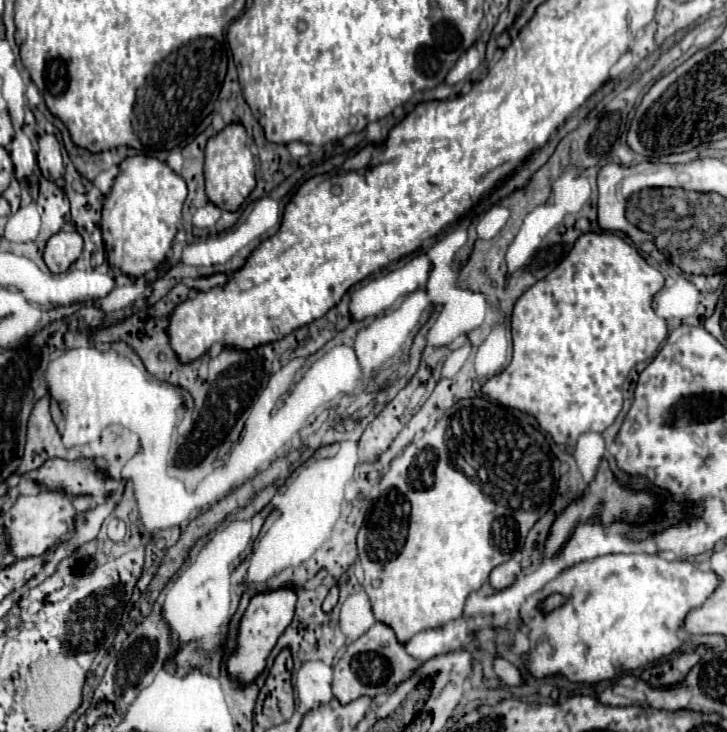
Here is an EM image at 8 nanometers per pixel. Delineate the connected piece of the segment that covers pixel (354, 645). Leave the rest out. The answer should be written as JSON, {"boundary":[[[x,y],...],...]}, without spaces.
{"boundary":[[[376,622],[358,640],[350,642],[346,646],[346,652],[334,664],[332,692],[342,704],[348,704],[360,696],[376,696],[382,694],[382,690],[398,686],[398,682],[408,678],[416,666],[420,664],[404,652],[404,646],[396,640],[394,630],[384,622]]]}

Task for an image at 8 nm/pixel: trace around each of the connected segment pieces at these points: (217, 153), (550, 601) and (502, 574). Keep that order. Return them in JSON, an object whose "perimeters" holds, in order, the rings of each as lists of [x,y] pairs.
{"perimeters":[[[[228,124],[222,132],[218,132],[214,138],[206,144],[206,162],[204,162],[204,176],[206,176],[206,196],[212,204],[216,204],[222,210],[236,212],[240,204],[248,198],[248,194],[256,186],[254,178],[254,156],[250,152],[248,134],[244,126],[240,124]]],[[[550,594],[546,600],[542,600],[542,604],[540,604],[540,610],[546,614],[546,612],[550,612],[550,610],[554,610],[554,608],[558,608],[558,606],[562,606],[564,604],[564,596],[562,594]]],[[[508,560],[508,562],[504,562],[504,564],[500,564],[500,566],[496,566],[492,570],[490,584],[492,584],[494,590],[506,588],[506,586],[510,586],[516,580],[518,574],[520,574],[520,564],[516,560]]]]}

